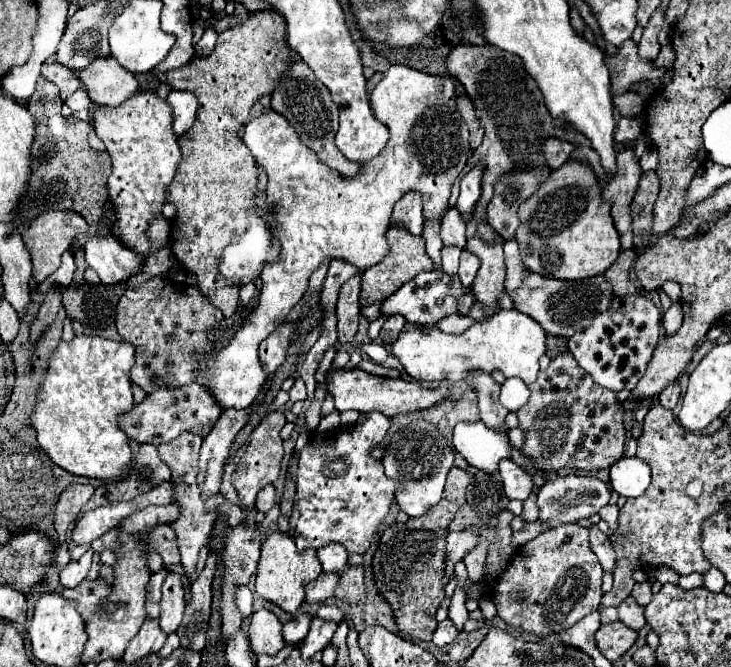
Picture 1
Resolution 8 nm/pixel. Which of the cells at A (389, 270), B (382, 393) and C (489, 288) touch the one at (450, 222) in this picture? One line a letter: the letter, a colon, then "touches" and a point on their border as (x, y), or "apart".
A: apart
B: apart
C: touches (465, 236)

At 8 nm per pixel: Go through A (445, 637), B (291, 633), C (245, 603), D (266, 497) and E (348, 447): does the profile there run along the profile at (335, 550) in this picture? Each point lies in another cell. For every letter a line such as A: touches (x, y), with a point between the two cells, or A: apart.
A: apart
B: apart
C: apart
D: apart
E: touches (334, 541)

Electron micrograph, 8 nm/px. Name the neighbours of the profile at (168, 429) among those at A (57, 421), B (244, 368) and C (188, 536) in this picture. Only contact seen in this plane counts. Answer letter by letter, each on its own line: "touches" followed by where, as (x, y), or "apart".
A: touches (120, 426)
B: touches (211, 395)
C: touches (180, 433)

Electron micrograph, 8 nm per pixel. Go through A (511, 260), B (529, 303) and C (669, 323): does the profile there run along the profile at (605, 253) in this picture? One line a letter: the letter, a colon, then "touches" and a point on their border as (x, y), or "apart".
A: touches (519, 255)
B: touches (564, 279)
C: apart

